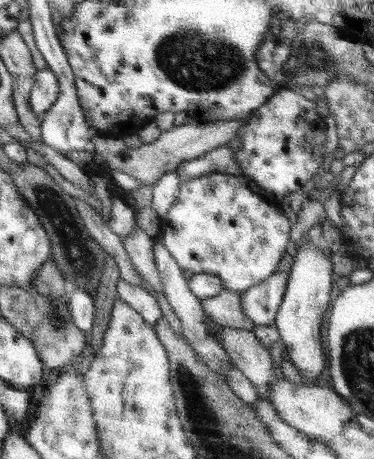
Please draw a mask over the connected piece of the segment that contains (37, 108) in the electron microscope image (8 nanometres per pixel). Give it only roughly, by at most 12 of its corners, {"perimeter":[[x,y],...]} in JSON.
{"perimeter":[[50,68],[37,70],[30,91],[30,110],[39,117],[60,95]]}

